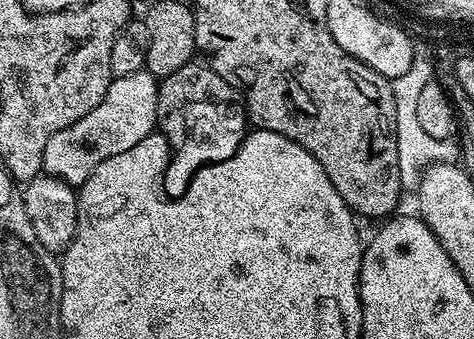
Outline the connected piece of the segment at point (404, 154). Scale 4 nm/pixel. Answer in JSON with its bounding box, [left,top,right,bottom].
[393,42,456,185]

